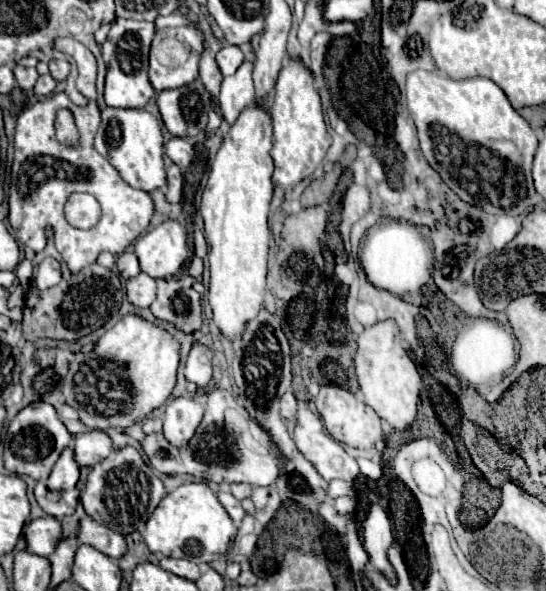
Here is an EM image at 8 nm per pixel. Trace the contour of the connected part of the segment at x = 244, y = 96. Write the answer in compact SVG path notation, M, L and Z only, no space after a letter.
M243 62L239 70L231 76L223 78L221 92L219 92L219 106L223 118L233 124L239 112L255 102L255 88L251 80L251 62Z

